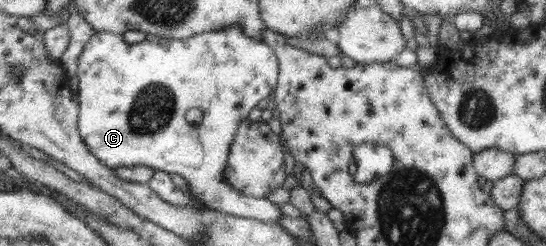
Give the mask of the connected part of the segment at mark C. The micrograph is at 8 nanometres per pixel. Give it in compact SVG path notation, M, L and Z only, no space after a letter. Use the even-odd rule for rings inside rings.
M236 26L228 27L224 30L209 31L199 35L191 36L189 39L151 39L147 38L141 43L130 44L120 34L114 34L111 32L95 32L92 38L85 43L83 51L78 59L78 68L76 71L78 89L78 129L81 135L81 140L86 142L89 151L105 166L111 169L119 169L119 167L128 166L148 166L157 172L164 172L169 175L176 174L183 177L187 182L190 192L199 200L211 209L225 212L229 215L236 215L237 217L258 219L265 223L278 223L281 217L281 210L279 205L271 202L265 198L258 198L248 195L243 195L240 191L233 189L229 184L225 183L223 179L223 173L225 172L225 166L227 166L227 160L229 157L229 148L233 144L235 134L239 129L239 125L248 120L251 109L257 107L261 99L265 99L271 95L278 82L278 59L275 52L269 47L263 40L253 39L246 36L242 29ZM190 109L199 109L203 113L203 119L199 125L191 125L187 123L185 114Z

